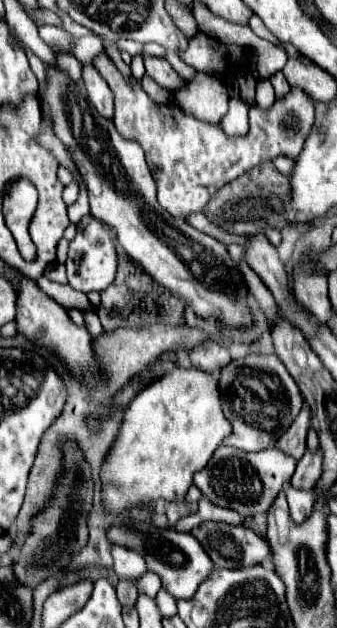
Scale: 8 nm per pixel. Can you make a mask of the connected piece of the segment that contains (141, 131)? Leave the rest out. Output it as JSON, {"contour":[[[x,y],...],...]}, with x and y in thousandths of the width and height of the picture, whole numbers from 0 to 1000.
{"contour":[[[294,86],[276,96],[276,102],[300,115],[300,121],[318,127],[318,134],[329,137],[329,143],[341,150],[341,188],[335,191],[341,191],[341,201],[353,204],[353,213],[365,213],[377,223],[401,223],[424,236],[436,261],[448,268],[448,277],[460,280],[460,290],[466,290],[472,325],[496,338],[507,338],[513,344],[531,344],[531,347],[573,341],[573,338],[596,338],[608,331],[608,325],[626,318],[626,312],[662,293],[697,287],[727,271],[745,271],[751,264],[769,264],[774,258],[798,258],[828,245],[881,252],[899,239],[917,207],[929,204],[929,194],[935,194],[935,159],[923,159],[923,153],[899,140],[869,137],[846,153],[822,156],[810,162],[810,169],[798,169],[798,172],[774,172],[769,166],[751,162],[739,169],[739,210],[727,217],[674,220],[644,197],[614,197],[602,191],[585,191],[579,185],[549,182],[525,166],[460,166],[418,143],[412,131],[377,134],[365,127],[347,105],[312,86]]]}

